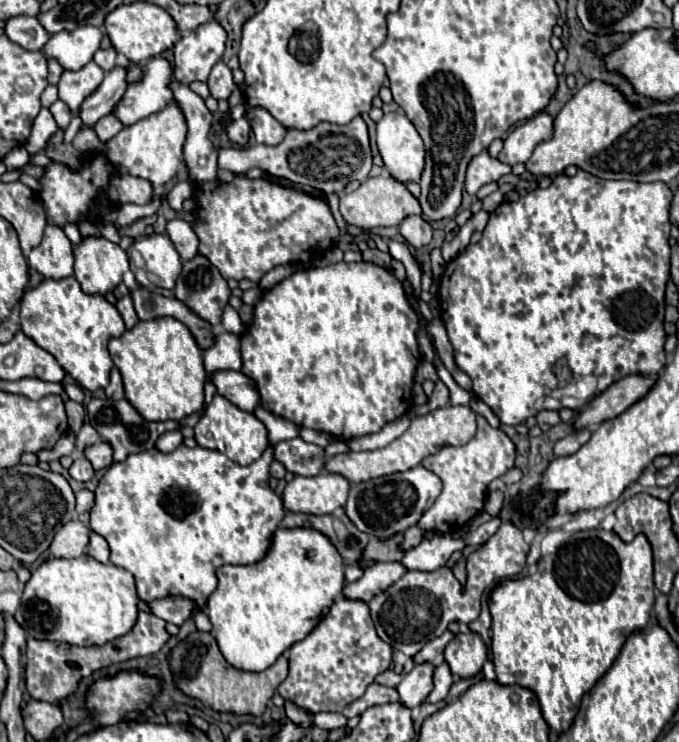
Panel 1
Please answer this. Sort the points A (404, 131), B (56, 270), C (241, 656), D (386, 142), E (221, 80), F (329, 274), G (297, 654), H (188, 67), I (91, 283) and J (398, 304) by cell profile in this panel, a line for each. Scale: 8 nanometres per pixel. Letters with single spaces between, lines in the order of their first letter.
A D
B
C
E
F J
G
H
I

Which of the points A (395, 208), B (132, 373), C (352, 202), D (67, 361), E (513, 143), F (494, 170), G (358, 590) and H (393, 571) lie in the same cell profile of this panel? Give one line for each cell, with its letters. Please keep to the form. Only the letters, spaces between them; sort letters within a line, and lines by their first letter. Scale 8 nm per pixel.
A C
B
D
E
F
G H

